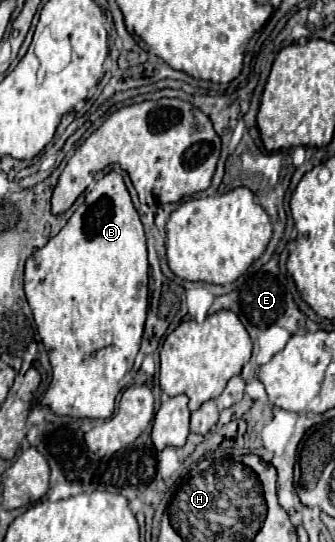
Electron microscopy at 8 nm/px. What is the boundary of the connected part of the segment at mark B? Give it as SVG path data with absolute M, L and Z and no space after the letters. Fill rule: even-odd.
M110 171L86 195L68 223L24 265L24 291L40 339L50 357L52 383L42 399L56 415L110 419L120 381L134 365L148 313L148 251L138 211L120 173Z

